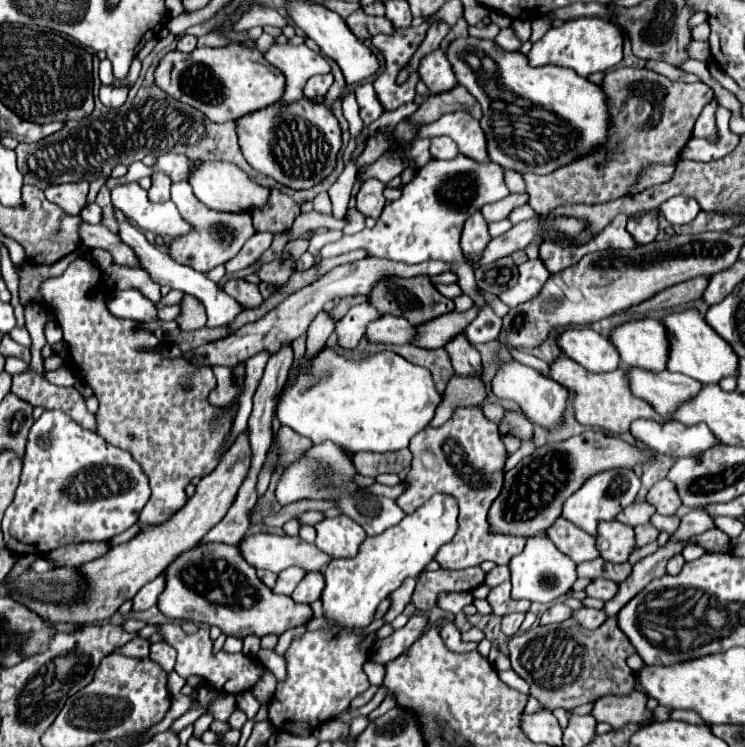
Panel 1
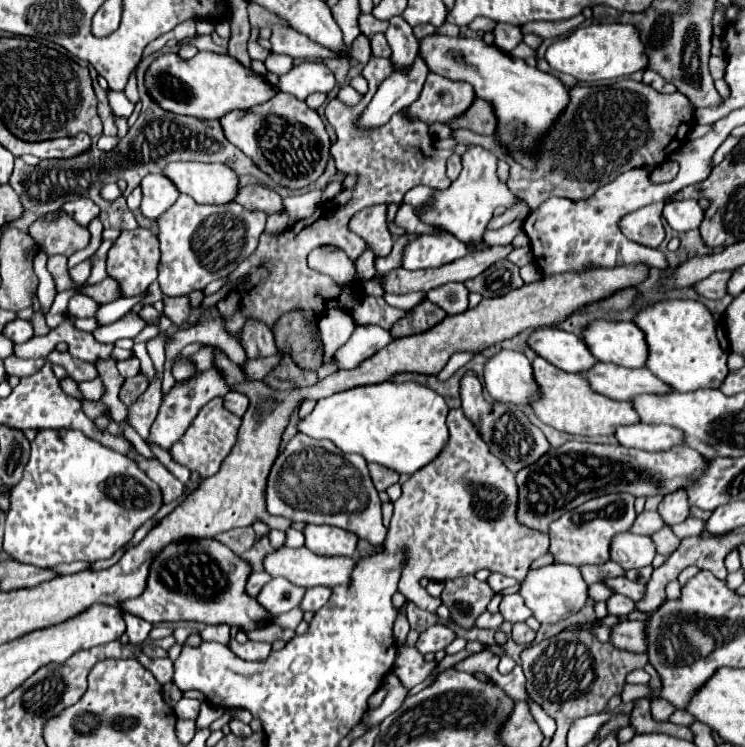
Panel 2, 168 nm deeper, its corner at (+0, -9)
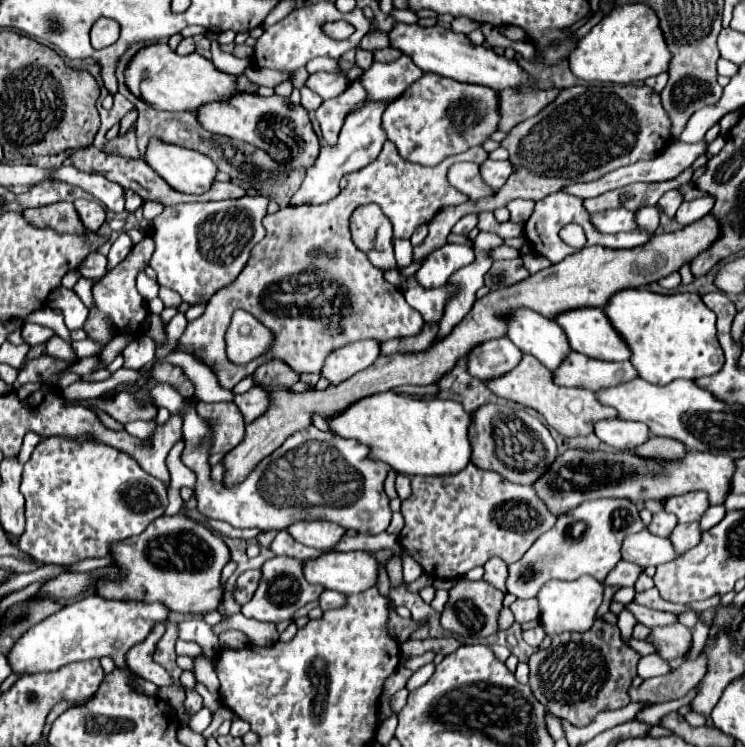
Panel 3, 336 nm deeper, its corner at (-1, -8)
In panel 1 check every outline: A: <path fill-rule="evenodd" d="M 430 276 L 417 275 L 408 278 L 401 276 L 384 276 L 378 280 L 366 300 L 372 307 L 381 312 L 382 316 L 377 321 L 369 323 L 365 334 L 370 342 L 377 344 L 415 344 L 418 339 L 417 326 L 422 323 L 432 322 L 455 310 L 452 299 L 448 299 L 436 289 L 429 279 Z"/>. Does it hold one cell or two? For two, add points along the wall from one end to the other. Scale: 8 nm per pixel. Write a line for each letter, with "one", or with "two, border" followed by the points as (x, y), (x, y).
A: two, border (382, 314), (391, 313), (404, 316), (416, 326)

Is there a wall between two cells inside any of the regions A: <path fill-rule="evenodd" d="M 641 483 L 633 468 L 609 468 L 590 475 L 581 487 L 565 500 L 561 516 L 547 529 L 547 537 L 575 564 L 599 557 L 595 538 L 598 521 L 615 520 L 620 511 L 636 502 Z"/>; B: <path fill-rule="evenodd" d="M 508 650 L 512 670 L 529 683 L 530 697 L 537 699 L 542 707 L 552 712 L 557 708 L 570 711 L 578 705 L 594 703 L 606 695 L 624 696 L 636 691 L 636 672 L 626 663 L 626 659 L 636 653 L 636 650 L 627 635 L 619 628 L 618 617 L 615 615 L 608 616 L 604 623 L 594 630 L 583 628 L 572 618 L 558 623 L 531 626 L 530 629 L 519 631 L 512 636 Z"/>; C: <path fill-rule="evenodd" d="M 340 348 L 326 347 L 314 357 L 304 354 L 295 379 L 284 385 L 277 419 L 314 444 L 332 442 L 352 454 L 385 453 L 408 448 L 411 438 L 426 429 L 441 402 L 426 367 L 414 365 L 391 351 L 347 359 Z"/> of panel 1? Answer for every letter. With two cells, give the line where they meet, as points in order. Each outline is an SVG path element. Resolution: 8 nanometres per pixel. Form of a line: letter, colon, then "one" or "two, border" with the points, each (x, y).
A: two, border (561, 516), (563, 515), (571, 520), (594, 537)
B: one
C: one

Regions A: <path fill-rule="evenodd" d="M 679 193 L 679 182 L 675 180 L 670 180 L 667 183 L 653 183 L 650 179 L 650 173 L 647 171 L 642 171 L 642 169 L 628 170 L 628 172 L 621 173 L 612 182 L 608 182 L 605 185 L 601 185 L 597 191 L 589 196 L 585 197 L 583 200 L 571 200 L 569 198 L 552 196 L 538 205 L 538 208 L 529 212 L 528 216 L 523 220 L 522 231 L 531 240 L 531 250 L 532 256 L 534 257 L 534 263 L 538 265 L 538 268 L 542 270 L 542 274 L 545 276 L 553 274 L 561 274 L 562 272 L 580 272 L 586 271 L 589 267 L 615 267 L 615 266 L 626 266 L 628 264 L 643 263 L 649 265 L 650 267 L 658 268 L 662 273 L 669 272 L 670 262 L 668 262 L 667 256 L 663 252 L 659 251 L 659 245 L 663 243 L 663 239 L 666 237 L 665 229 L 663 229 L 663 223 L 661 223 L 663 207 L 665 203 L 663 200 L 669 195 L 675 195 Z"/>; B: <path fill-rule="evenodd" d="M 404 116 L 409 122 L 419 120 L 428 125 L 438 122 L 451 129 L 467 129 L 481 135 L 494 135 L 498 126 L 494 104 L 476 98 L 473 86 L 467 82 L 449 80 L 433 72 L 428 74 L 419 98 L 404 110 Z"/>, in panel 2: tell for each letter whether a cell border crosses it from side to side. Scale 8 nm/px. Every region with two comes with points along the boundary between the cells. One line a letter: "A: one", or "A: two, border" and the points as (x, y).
A: two, border (662, 201), (634, 209), (617, 222), (620, 231), (627, 238), (658, 249)
B: two, border (476, 98), (462, 115), (447, 124)

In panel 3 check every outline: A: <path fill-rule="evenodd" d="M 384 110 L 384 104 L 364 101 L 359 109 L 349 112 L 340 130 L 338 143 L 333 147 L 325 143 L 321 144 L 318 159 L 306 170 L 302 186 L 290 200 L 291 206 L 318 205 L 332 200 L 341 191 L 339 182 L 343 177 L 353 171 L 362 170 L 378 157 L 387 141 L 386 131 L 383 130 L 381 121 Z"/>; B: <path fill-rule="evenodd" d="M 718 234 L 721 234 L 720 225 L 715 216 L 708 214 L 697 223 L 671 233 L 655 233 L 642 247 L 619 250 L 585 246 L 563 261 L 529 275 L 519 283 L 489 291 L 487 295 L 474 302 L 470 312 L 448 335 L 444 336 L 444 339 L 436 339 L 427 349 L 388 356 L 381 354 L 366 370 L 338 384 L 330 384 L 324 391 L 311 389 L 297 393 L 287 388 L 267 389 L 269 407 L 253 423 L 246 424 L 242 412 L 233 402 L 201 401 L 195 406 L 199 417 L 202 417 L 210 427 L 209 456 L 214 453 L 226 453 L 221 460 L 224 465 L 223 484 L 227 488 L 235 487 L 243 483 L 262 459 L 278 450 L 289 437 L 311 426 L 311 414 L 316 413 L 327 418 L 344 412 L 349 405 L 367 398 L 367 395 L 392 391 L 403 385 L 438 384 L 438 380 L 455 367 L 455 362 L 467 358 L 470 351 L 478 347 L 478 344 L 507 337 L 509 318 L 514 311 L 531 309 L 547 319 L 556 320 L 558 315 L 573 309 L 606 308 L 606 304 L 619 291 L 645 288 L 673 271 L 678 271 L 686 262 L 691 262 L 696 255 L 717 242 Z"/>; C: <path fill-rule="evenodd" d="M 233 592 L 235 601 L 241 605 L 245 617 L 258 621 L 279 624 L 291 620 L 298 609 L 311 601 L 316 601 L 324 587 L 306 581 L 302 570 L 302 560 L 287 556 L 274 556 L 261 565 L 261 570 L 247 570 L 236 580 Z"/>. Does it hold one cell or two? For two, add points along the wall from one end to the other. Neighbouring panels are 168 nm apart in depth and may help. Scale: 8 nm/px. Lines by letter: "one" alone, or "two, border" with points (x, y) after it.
A: one
B: two, border (247, 424), (244, 427), (242, 439), (226, 453)
C: two, border (261, 570), (261, 576), (253, 594), (249, 601), (242, 606)

